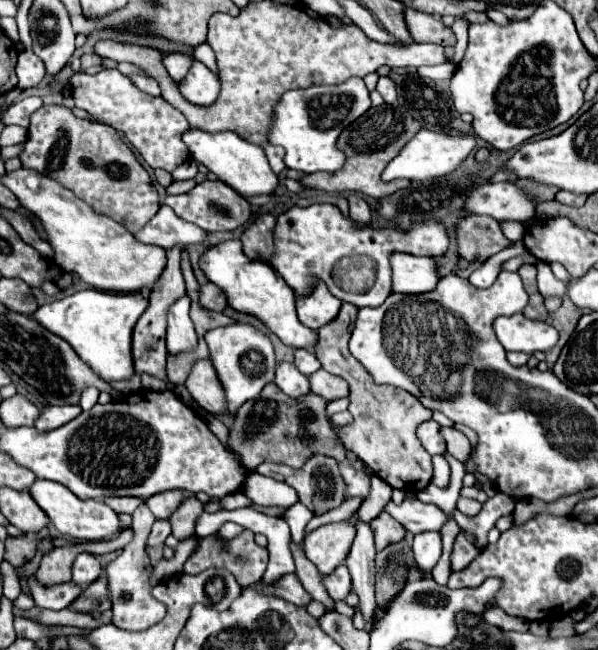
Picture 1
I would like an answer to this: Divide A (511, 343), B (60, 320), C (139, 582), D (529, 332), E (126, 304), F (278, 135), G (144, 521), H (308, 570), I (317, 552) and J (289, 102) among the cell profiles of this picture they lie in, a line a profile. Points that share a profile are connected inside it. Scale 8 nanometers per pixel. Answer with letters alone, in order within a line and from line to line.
A D
B E
C G
F J
H
I

